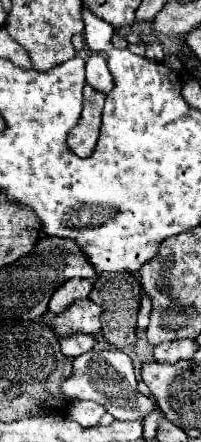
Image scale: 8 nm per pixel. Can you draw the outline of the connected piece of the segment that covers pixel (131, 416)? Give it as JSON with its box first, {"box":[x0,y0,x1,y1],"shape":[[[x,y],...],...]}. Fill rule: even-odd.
{"box":[62,349,154,421],"shape":[[[104,349],[104,351],[90,351],[74,359],[74,371],[68,381],[62,385],[62,395],[66,401],[96,401],[114,415],[114,419],[122,421],[144,421],[144,417],[154,409],[154,399],[136,393],[136,377],[130,357],[118,349]]]}

